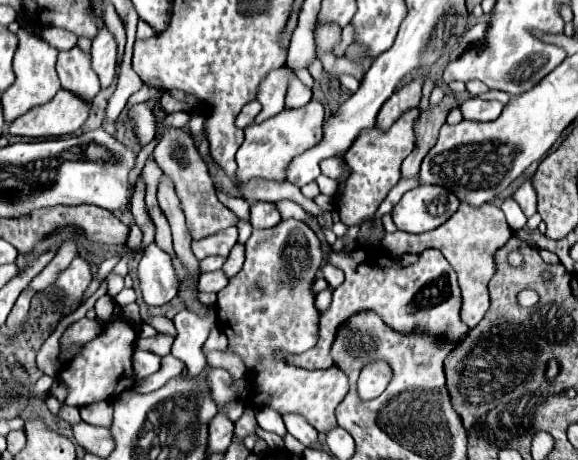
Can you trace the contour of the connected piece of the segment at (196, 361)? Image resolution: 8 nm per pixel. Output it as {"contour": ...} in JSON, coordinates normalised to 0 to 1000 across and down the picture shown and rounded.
{"contour":[[[367,665],[356,689],[318,674],[298,698],[308,715],[308,733],[298,746],[298,772],[322,793],[332,820],[339,820],[356,798],[349,750],[360,737],[360,724],[374,711],[374,672]]]}

